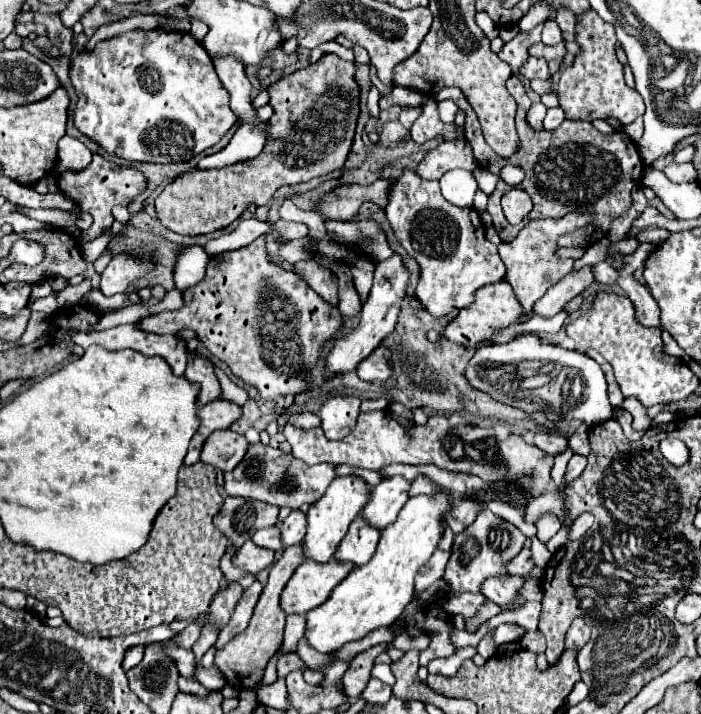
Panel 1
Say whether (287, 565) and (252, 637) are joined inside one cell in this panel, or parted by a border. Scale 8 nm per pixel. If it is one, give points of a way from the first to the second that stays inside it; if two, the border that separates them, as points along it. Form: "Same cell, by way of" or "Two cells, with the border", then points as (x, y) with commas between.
Same cell, by way of (272, 606)

